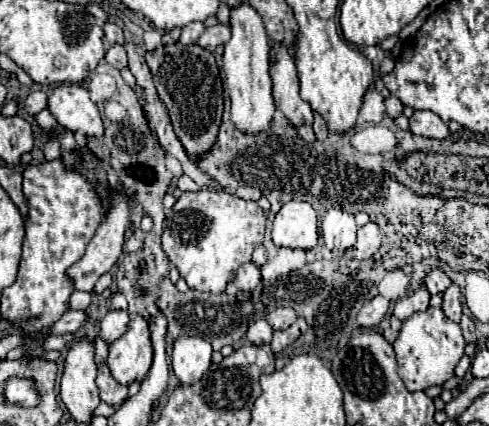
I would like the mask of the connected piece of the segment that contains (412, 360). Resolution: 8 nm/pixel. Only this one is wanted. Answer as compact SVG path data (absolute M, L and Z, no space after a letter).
M428 307L426 311L412 313L402 323L402 329L394 341L394 351L398 359L398 375L402 377L408 391L424 391L434 385L444 385L454 377L454 369L464 355L466 341L458 323L448 321L440 307Z

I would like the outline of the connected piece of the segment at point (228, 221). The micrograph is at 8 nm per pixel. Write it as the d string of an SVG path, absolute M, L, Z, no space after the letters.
M202 189L196 193L182 193L176 201L166 219L162 247L190 289L222 293L226 283L234 279L236 269L250 261L252 251L262 245L264 229L266 213L256 201L244 201L232 193Z

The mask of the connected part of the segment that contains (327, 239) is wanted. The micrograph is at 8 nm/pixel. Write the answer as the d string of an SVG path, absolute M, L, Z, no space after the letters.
M338 207L328 209L322 217L322 237L328 249L346 251L356 243L356 221L354 215Z

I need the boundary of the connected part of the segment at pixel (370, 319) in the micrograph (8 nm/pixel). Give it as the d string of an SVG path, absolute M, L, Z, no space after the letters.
M376 295L372 301L368 301L368 305L364 305L360 309L356 323L366 329L376 327L382 321L382 317L386 315L386 311L388 311L388 299L384 299L382 295Z

